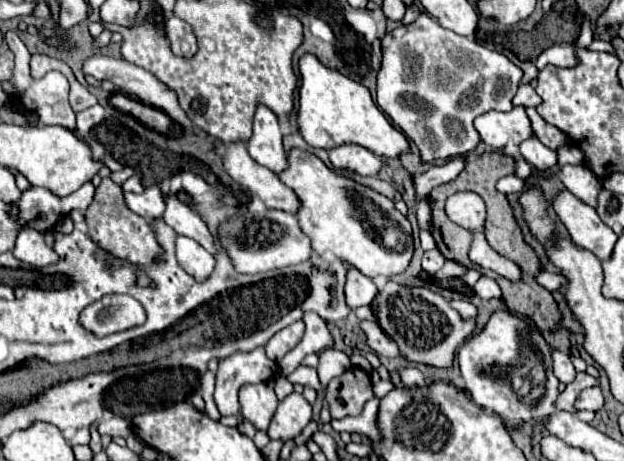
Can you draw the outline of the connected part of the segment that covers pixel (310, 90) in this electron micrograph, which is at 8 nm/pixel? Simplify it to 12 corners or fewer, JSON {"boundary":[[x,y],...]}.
{"boundary":[[300,59],[298,127],[308,145],[410,151],[370,91]]}

